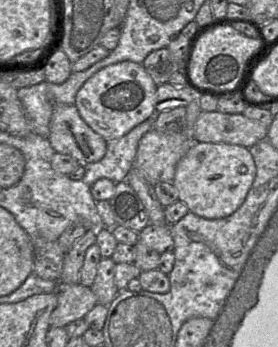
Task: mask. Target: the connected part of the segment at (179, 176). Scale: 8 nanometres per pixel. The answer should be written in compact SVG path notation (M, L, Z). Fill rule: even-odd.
M194 142L189 148L189 150L186 152L186 154L177 163L172 183L178 191L178 200L185 203L189 211L206 219L217 219L217 218L225 218L231 215L242 205L255 179L255 175L256 175L256 165L249 151L249 148L230 143Z

